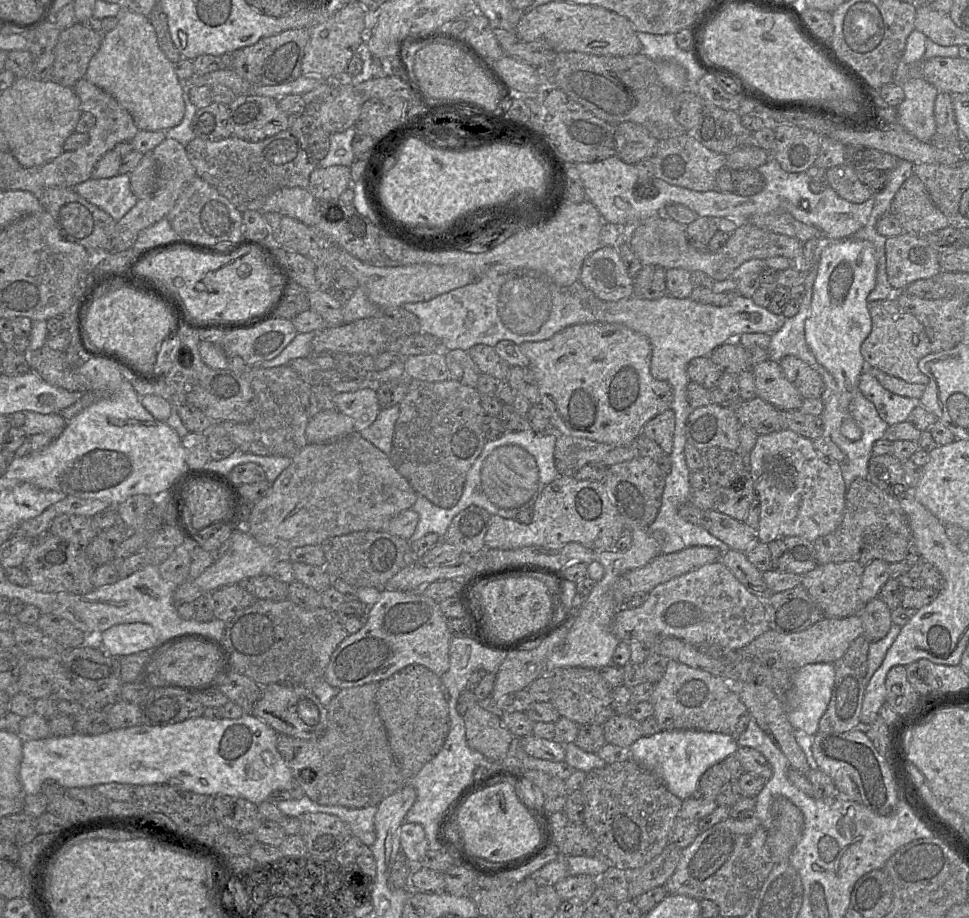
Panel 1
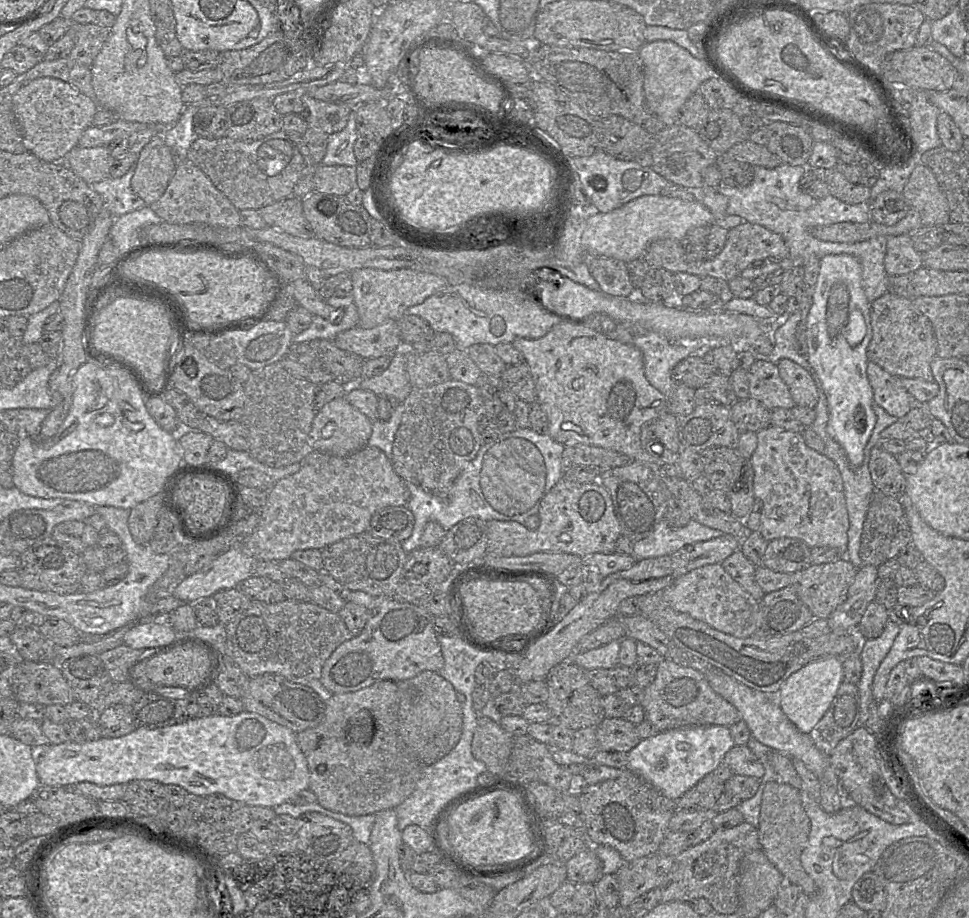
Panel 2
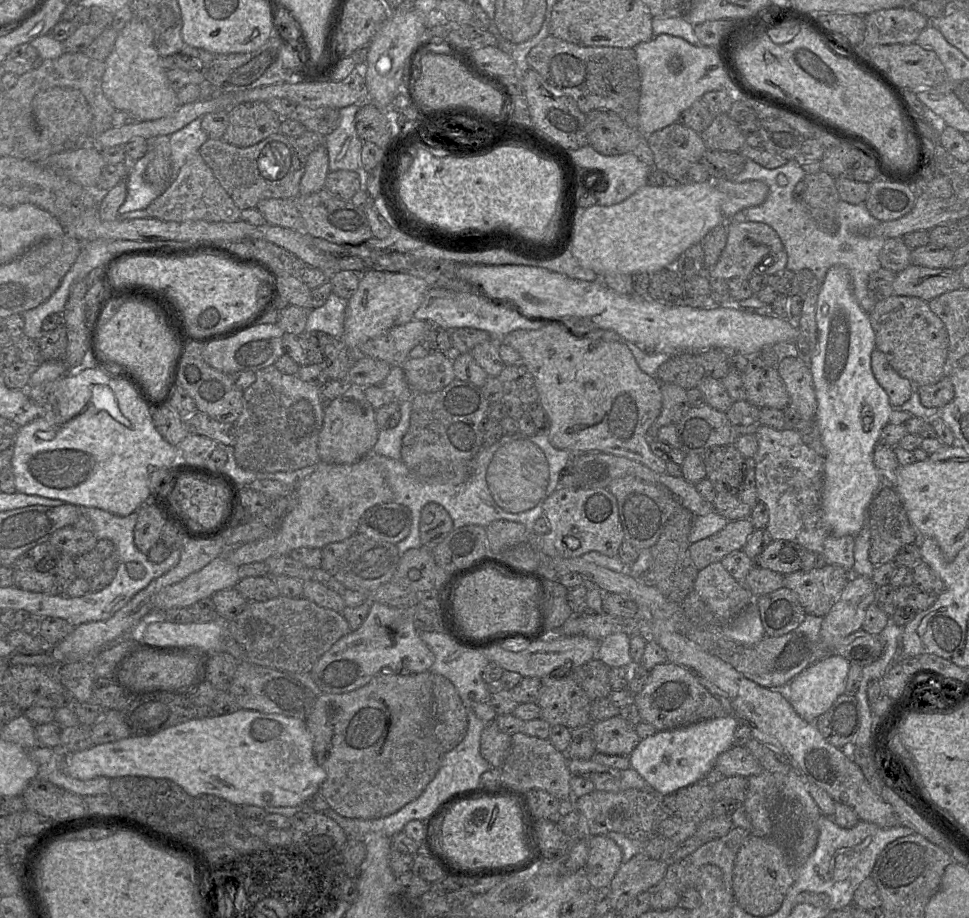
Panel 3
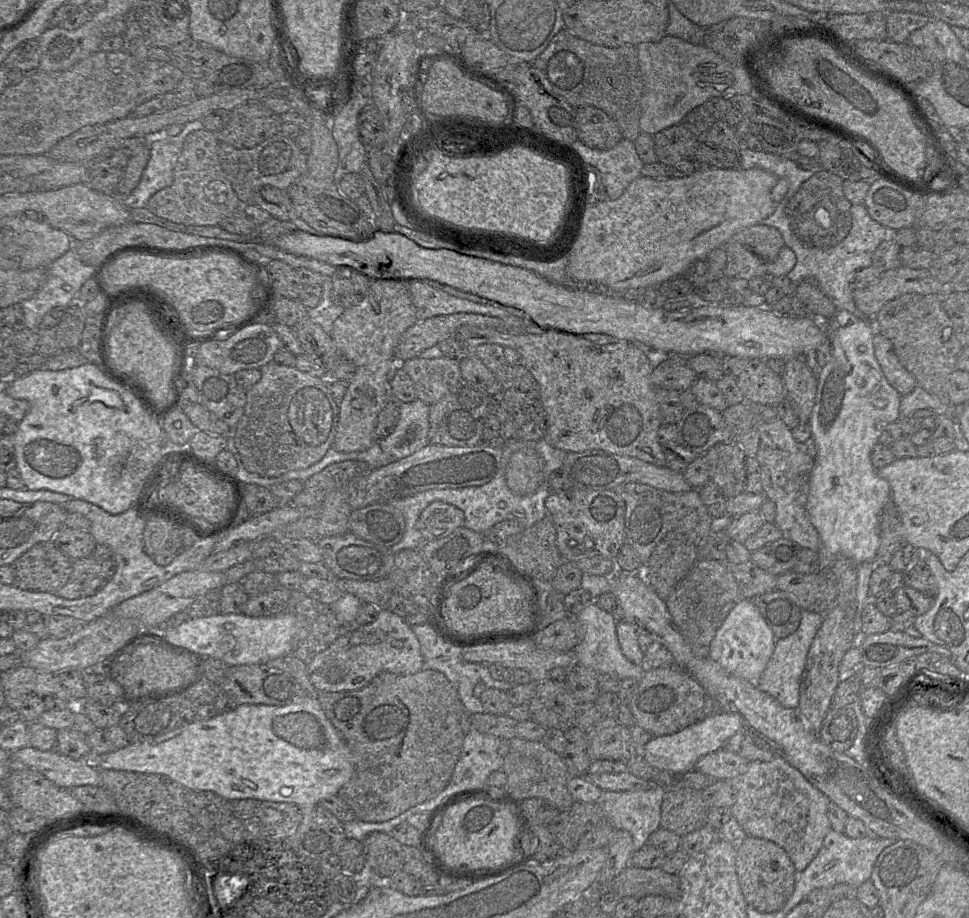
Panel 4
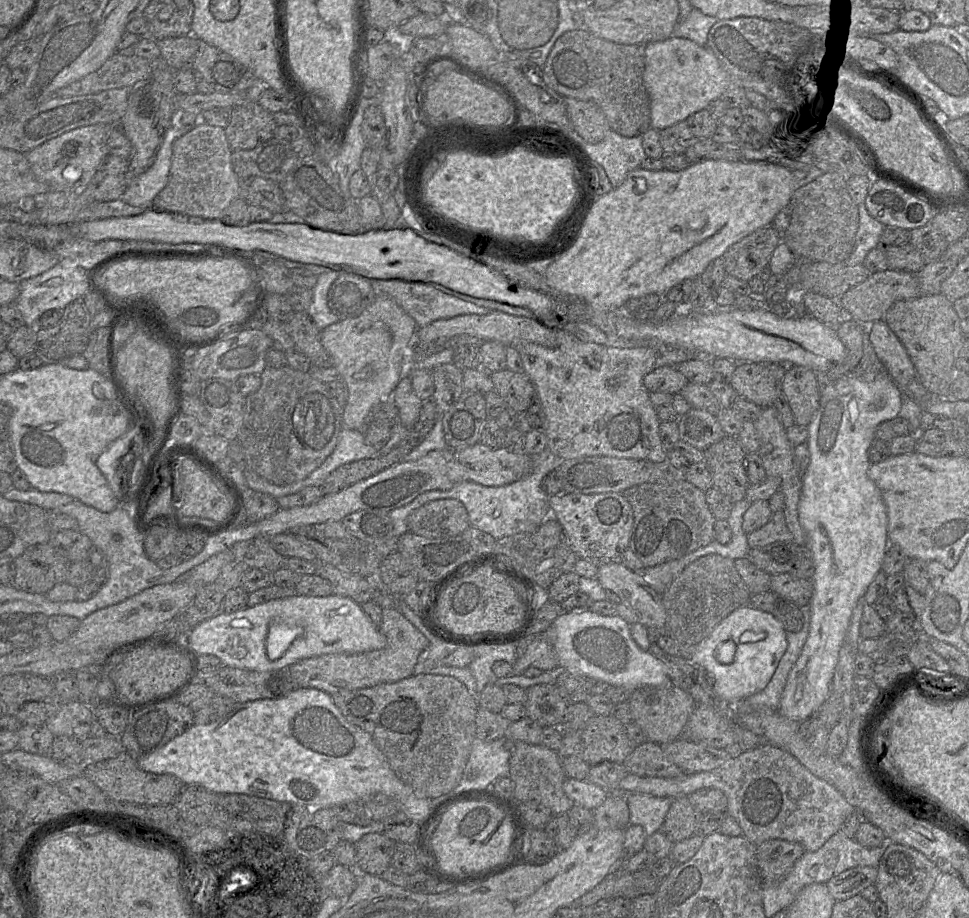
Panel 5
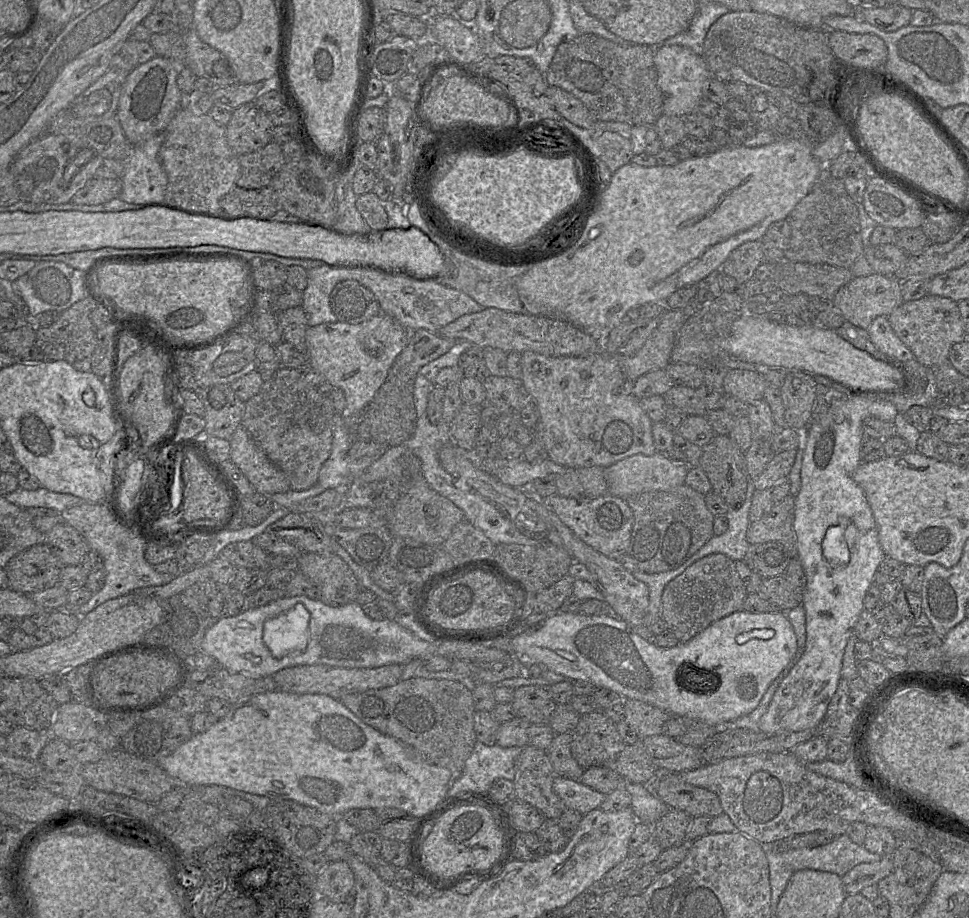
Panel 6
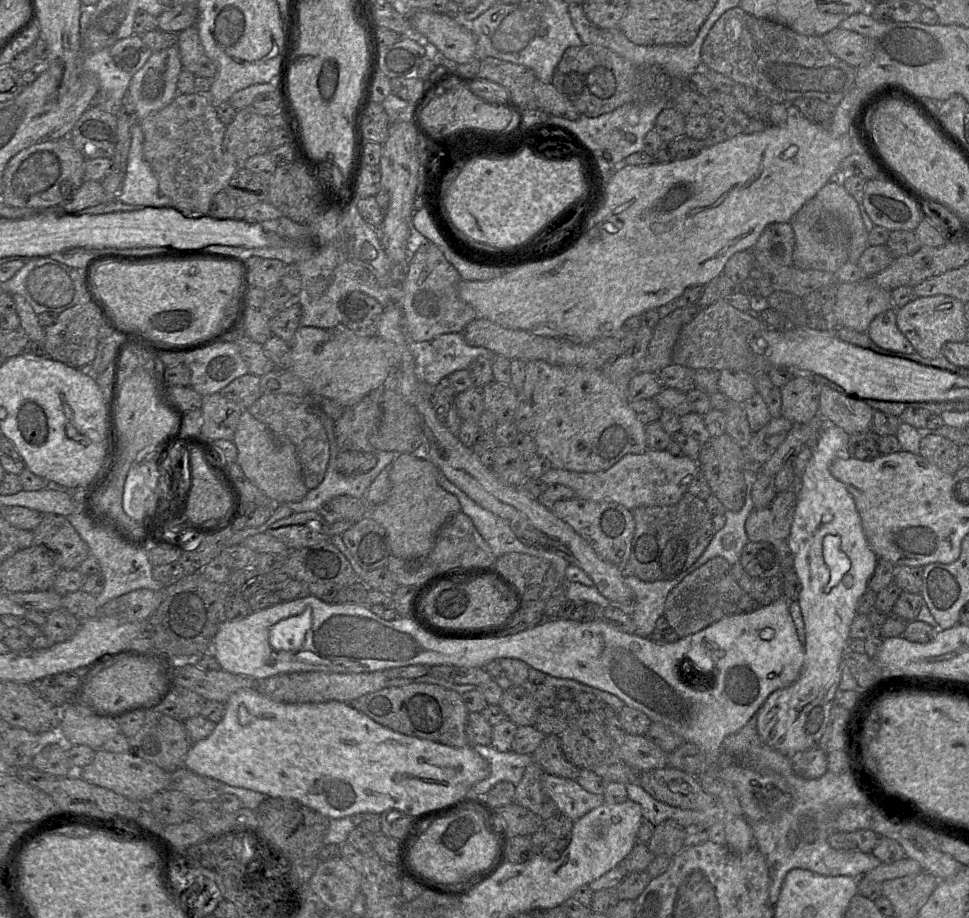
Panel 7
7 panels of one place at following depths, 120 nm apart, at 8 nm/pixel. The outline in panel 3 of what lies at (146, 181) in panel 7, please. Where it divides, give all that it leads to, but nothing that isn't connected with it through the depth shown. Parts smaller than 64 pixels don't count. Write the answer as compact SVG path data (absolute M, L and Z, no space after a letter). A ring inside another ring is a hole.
M197 118L169 136L169 144L174 168L174 180L187 159L199 152L209 137L201 129L201 118ZM149 149L142 158L129 162L129 174L126 177L127 197L118 210L120 217L136 210L146 210L156 198L165 192L165 189L155 189L144 180L144 172L152 158L153 152Z

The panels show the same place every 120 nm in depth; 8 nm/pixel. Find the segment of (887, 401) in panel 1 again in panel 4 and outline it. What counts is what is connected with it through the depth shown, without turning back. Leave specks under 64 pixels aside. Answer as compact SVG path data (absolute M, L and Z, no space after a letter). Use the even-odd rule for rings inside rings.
M876 331L873 347L875 357L890 385L901 396L913 391L917 386L914 376L900 363L892 342L882 333Z

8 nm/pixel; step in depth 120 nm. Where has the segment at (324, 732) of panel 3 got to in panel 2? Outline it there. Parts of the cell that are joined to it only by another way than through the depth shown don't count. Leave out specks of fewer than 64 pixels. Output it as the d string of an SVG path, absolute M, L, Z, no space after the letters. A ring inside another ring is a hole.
M390 680L375 682L371 686L355 692L333 694L325 701L325 713L322 722L313 728L296 733L296 741L307 761L309 769L309 789L315 793L317 802L328 810L350 816L376 814L385 809L395 809L412 793L418 780L422 777L424 767L430 766L423 764L419 760L400 734L398 687L396 682Z

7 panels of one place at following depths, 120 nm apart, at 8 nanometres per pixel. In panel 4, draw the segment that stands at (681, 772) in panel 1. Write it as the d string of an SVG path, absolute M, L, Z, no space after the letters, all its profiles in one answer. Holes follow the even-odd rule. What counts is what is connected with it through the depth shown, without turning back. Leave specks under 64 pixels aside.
M720 711L677 733L653 736L641 751L645 760L657 769L675 773L687 772L695 770L699 758L720 750L728 738L742 730L742 720L738 715Z

